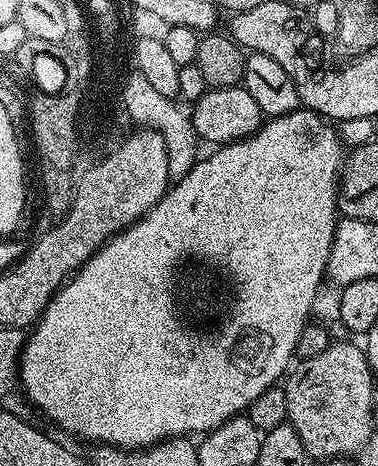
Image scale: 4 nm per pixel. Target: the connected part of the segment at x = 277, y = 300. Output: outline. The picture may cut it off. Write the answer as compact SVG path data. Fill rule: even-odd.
M303 107L296 109L292 113L287 113L284 117L274 117L265 120L261 124L259 131L253 133L251 137L235 141L229 145L219 146L215 151L212 151L212 154L205 161L204 158L197 160L193 168L169 188L168 192L164 194L162 200L154 208L145 211L133 225L129 225L121 233L116 234L115 237L111 237L81 269L76 270L71 280L65 283L52 296L50 303L44 308L44 314L40 316L34 328L27 334L27 341L20 353L18 385L29 406L33 410L41 409L62 432L73 433L74 436L81 437L84 441L96 441L92 443L95 443L97 446L111 445L117 449L147 449L148 446L157 445L159 441L166 441L169 437L187 438L189 435L192 435L188 433L196 433L195 435L209 433L212 429L217 429L219 425L229 421L230 418L241 416L258 399L258 395L262 395L268 389L273 388L279 382L276 380L280 376L281 380L289 372L290 366L297 356L300 336L304 326L309 324L311 317L308 316L312 313L312 304L316 301L316 292L319 291L320 284L325 284L326 281L328 256L330 255L330 247L332 246L338 220L336 195L340 187L340 174L346 160L346 148L344 149L339 135L331 128L335 129L325 118L319 117L311 109Z

